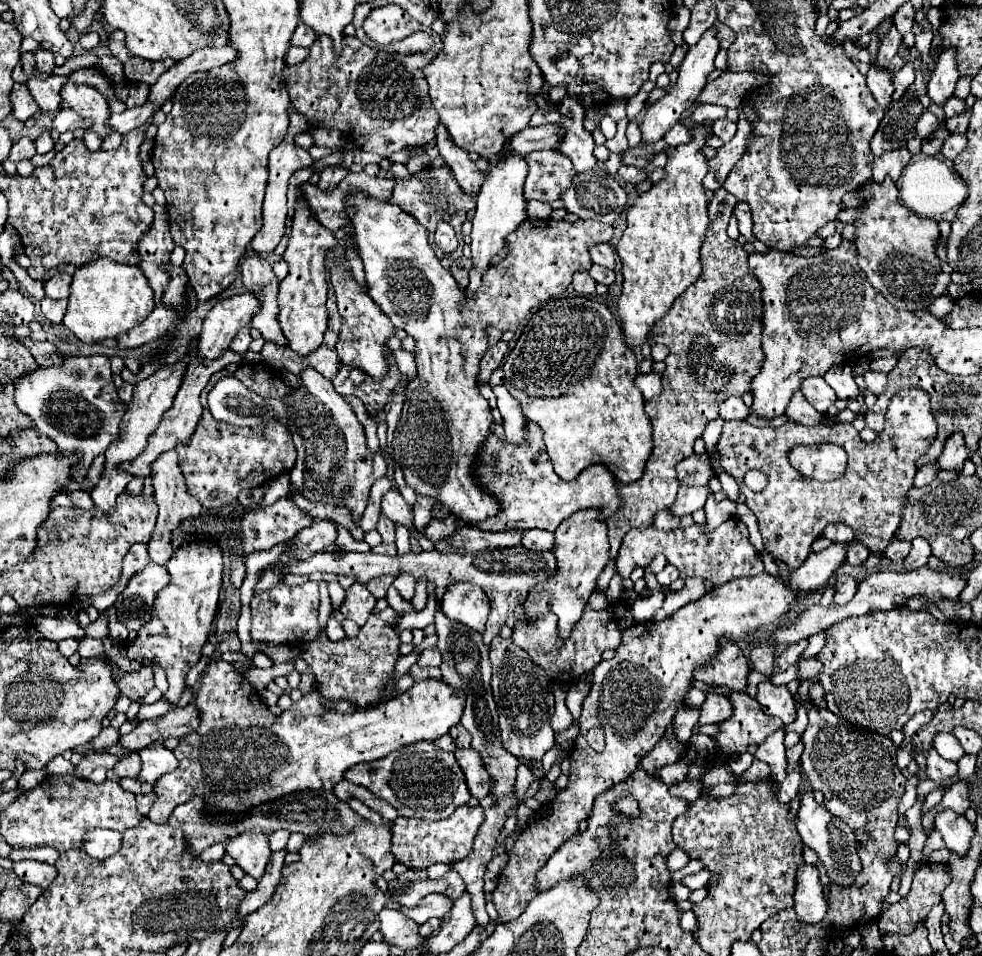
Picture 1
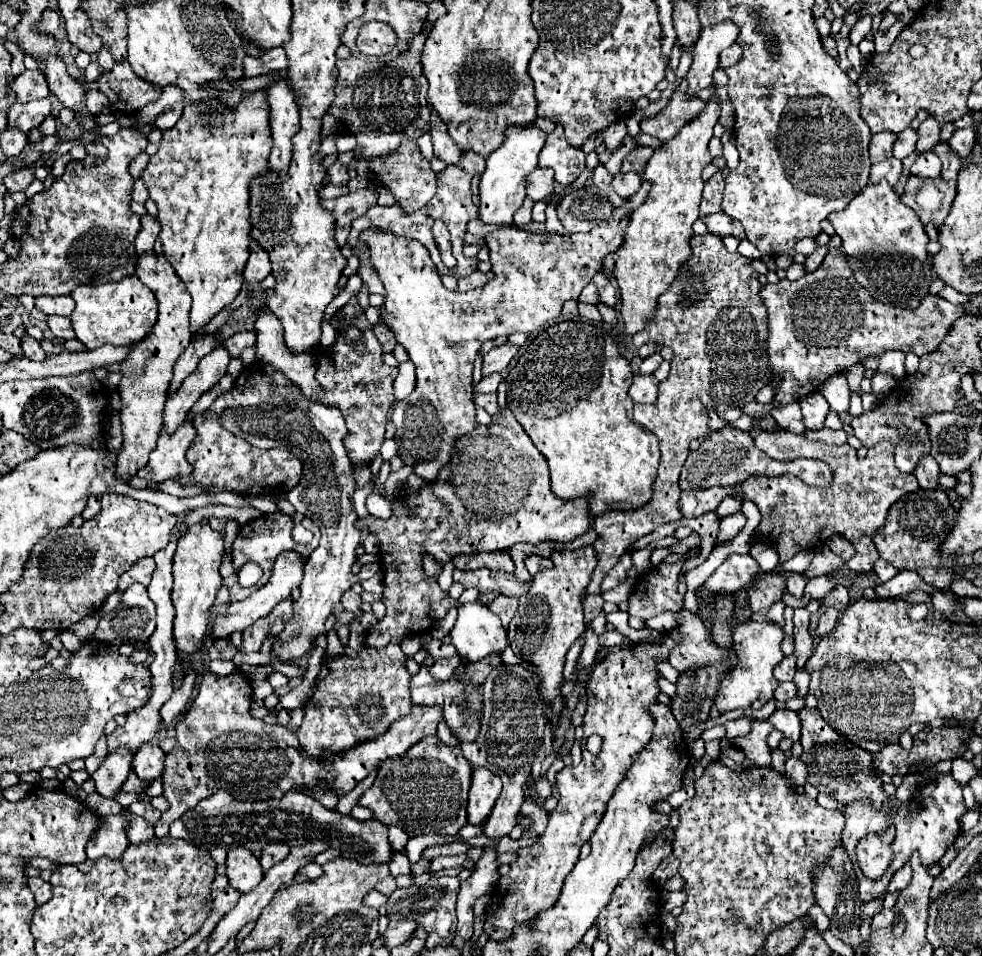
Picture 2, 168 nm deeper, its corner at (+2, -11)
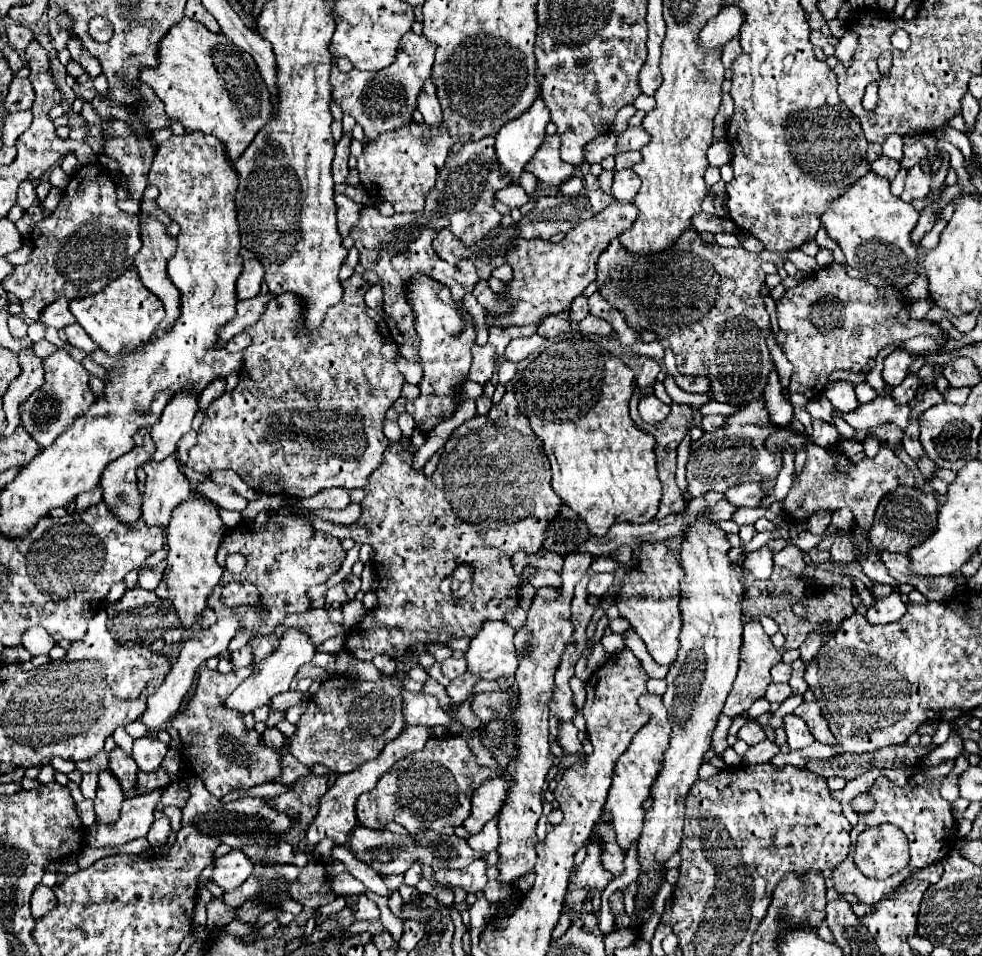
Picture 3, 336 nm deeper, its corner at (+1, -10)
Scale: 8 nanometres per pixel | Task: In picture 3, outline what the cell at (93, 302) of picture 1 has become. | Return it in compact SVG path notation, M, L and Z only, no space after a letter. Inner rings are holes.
M134 267L106 285L106 289L102 289L100 293L72 299L70 311L82 325L82 329L90 335L90 339L110 357L118 357L120 353L126 353L126 349L136 349L164 319L162 301L142 285Z

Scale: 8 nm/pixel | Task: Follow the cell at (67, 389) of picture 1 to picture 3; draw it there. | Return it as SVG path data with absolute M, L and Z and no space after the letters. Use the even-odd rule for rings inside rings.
M58 349L48 357L46 363L46 375L44 385L36 389L26 401L20 405L20 425L34 437L34 441L42 447L48 447L60 437L74 421L90 409L90 405L96 401L92 389L90 389L90 373L82 367L82 363L74 361L68 351Z

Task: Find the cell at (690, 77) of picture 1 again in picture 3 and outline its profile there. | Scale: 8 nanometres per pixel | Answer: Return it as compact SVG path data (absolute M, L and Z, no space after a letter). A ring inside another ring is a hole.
M724 7L700 31L700 49L702 51L722 49L730 39L738 37L742 23L744 23L744 13L738 7Z

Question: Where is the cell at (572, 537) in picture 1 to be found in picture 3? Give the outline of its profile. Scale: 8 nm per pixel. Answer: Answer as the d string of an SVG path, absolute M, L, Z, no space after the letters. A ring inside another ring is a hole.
M570 553L564 557L562 567L562 587L558 589L538 589L532 605L528 609L526 625L516 631L514 645L518 653L518 669L516 669L516 683L518 683L518 713L516 713L516 731L518 731L518 755L516 767L512 769L516 785L510 785L508 797L498 815L498 829L500 829L500 881L512 883L518 877L526 875L534 869L536 863L536 825L542 817L542 789L546 775L554 763L554 755L550 751L550 733L548 733L548 703L554 695L554 673L558 671L558 661L574 633L570 601L574 595L576 583L586 575L590 563L590 553Z

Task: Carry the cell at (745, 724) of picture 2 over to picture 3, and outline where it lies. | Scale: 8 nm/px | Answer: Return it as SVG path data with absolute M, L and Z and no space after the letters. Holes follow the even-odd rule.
M746 721L746 723L742 725L742 729L738 731L738 739L746 741L748 745L756 745L758 741L762 741L762 739L766 739L766 737L764 737L764 731L762 731L762 727L760 727L758 723Z

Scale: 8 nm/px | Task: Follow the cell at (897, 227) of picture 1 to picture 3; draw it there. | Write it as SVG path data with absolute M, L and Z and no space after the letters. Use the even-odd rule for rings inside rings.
M870 171L838 197L820 221L826 233L838 241L848 267L858 269L868 283L880 289L892 287L904 291L922 273L922 265L918 263L920 247L912 243L912 229L918 217L918 211L910 203L892 195L890 181Z

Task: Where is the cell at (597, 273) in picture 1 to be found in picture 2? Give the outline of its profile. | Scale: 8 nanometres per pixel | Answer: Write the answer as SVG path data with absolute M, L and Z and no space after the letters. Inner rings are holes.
M589 282L589 284L583 288L583 292L581 292L581 296L579 296L579 302L585 302L585 304L597 304L597 302L599 302L597 286L595 286L593 282Z

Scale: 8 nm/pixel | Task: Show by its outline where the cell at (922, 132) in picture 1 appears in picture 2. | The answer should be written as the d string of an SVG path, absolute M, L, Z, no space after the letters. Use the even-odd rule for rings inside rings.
M911 128L903 130L901 134L897 134L897 140L893 144L893 156L897 160L903 160L905 156L913 154L915 152L915 142L917 142L917 132L911 130Z

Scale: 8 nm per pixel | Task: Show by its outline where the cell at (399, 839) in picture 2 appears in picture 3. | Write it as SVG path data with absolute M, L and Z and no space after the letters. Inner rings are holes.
M414 861L414 865L404 873L404 883L414 887L422 877L422 865L418 865L418 861Z

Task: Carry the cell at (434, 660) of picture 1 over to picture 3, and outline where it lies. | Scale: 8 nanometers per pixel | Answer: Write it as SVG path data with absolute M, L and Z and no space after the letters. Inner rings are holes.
M448 657L442 661L442 675L446 679L456 679L458 675L462 675L466 671L466 661L464 657Z

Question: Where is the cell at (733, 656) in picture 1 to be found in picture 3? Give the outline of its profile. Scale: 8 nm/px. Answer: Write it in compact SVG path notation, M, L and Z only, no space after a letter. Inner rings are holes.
M646 543L640 547L638 565L626 575L616 599L620 615L630 621L634 631L646 643L648 653L654 657L654 661L666 667L672 665L678 657L678 635L682 629L680 579L682 565L670 553L670 549L664 543Z

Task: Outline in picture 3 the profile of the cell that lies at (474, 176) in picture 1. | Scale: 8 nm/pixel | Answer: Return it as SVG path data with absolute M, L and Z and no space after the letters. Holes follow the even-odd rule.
M430 79L424 83L424 89L418 97L418 111L424 115L426 125L436 129L438 123L442 123L442 109L440 109L438 97L436 97L436 87Z

